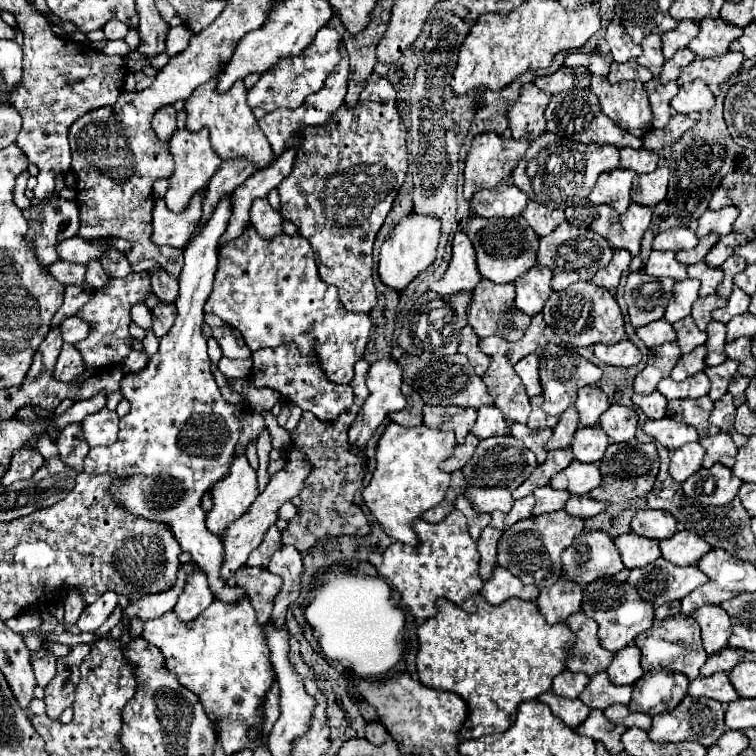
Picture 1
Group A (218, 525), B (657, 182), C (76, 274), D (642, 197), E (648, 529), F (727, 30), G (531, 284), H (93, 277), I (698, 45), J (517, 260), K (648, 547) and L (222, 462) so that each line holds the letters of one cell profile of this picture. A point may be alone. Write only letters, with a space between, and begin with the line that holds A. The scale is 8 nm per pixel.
A
B D
C
E
F I
G
H
J
K
L

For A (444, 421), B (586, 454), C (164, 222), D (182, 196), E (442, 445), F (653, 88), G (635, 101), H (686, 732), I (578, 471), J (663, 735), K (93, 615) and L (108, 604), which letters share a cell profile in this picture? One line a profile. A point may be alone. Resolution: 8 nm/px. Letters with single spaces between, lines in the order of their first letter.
A
B
C
D
E
F
G
H J
I
K L

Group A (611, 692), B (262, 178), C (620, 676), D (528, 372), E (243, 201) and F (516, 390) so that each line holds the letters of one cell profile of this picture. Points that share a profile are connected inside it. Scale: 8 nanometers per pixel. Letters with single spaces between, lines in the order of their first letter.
A
B E
C
D
F

